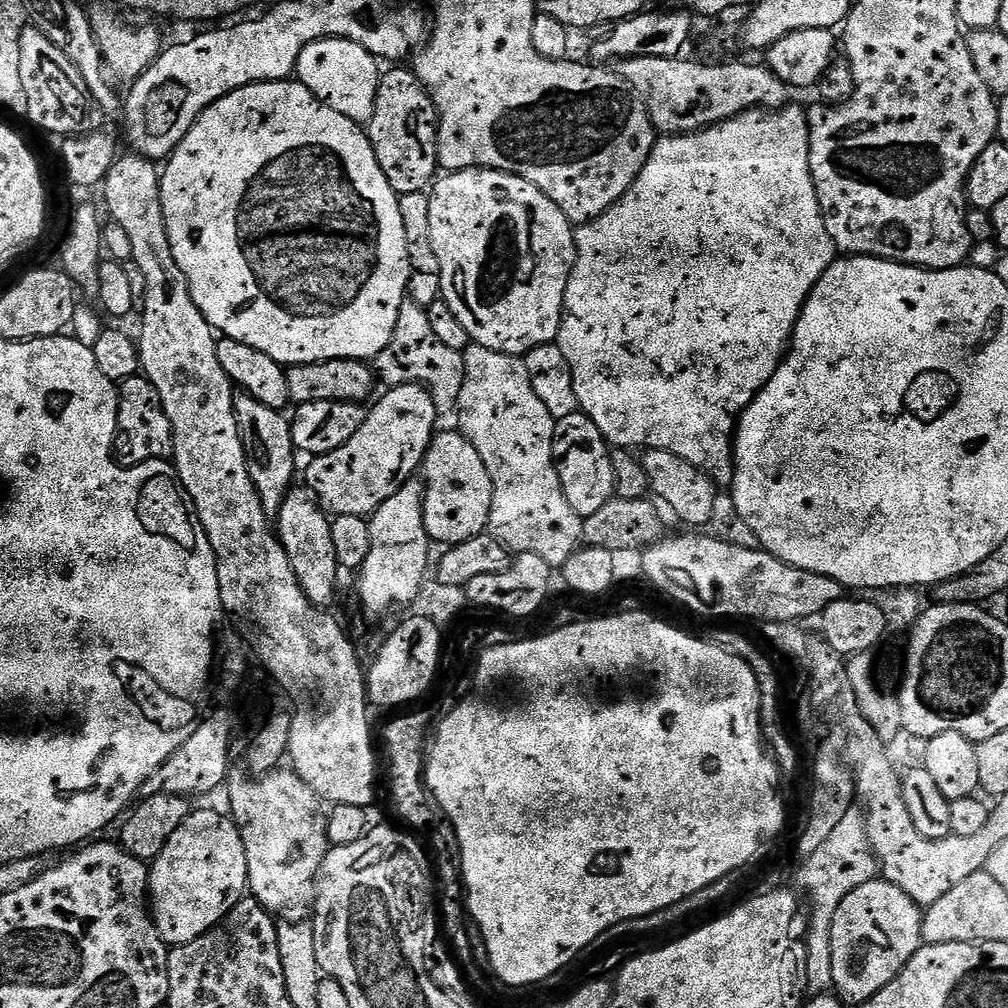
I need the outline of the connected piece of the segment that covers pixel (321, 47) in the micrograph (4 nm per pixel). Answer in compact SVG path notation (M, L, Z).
M316 40L308 44L306 50L302 50L295 75L299 83L305 84L323 104L330 106L330 110L338 110L338 114L357 122L367 122L372 117L372 107L380 85L382 68L379 66L377 57L354 42Z

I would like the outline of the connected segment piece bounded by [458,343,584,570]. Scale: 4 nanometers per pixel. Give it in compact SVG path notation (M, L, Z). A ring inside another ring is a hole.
M474 343L469 344L463 354L464 385L458 405L458 428L474 446L474 450L478 450L478 458L482 458L486 474L490 474L492 505L487 531L510 553L538 554L538 558L542 558L542 562L546 562L553 570L563 569L564 563L581 545L584 522L581 516L574 514L570 502L566 502L566 494L562 494L562 482L558 482L558 470L552 457L557 419L535 393L521 357L502 354Z

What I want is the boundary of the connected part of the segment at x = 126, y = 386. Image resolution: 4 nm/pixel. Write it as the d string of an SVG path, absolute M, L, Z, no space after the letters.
M137 374L129 380L119 381L120 409L118 410L118 431L114 445L115 455L124 466L141 464L144 460L163 460L172 455L172 423L162 406L158 390L148 377Z

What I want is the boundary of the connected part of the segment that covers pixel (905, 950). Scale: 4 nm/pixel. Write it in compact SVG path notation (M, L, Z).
M877 878L866 882L866 886L858 886L858 890L838 906L832 923L835 995L845 1005L858 1006L878 994L878 990L889 984L922 947L923 921L920 905L906 894L906 890L888 880Z

